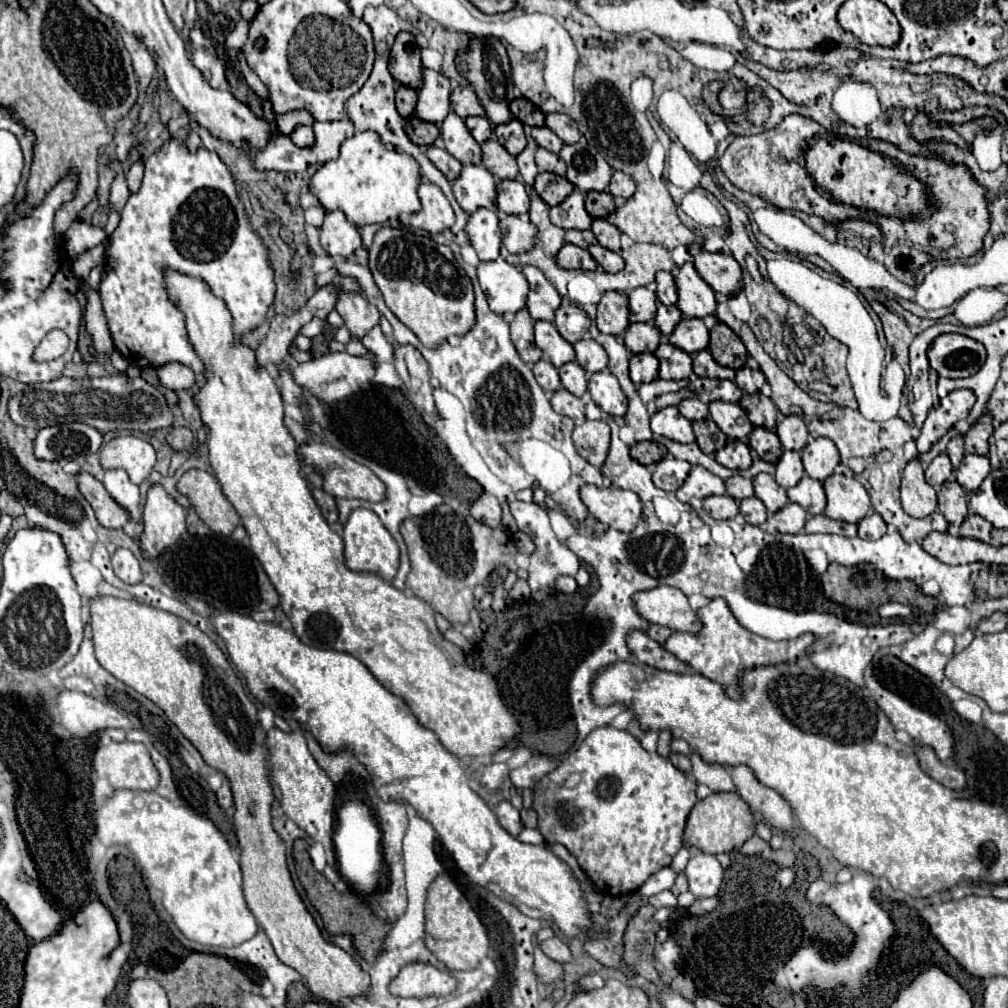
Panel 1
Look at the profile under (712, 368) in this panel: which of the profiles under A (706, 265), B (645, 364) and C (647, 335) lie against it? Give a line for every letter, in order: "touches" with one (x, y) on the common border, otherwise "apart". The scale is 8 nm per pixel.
A: apart
B: apart
C: apart

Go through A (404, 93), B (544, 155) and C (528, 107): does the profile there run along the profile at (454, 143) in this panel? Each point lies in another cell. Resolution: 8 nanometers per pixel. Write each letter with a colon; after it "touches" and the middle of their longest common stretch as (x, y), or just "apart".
A: apart
B: apart
C: apart

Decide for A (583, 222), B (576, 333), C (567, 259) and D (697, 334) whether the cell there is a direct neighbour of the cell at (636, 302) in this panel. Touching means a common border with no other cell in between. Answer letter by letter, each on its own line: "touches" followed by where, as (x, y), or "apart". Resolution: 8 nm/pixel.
A: apart
B: apart
C: apart
D: apart

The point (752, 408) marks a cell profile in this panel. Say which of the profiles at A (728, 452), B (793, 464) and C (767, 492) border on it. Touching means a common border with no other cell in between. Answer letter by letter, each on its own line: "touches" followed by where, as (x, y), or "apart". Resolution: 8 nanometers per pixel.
A: apart
B: apart
C: apart

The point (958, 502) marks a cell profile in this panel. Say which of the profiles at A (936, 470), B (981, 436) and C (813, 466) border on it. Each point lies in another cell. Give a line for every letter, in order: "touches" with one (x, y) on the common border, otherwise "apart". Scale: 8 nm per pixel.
A: touches (944, 482)
B: apart
C: apart

